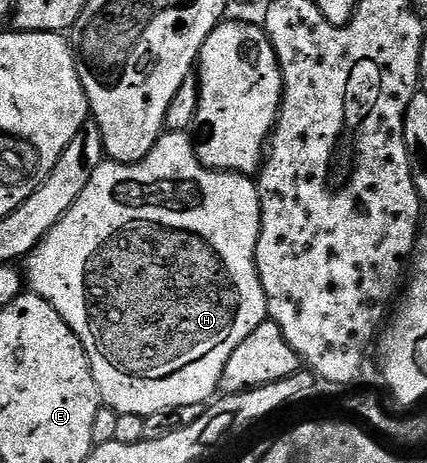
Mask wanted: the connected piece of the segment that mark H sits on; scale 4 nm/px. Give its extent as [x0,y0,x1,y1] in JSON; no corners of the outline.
[24,131,268,417]

